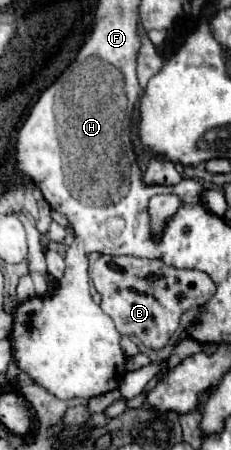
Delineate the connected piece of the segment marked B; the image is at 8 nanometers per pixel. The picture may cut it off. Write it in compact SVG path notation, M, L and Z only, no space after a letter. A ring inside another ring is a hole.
M101 255L91 269L91 281L101 293L101 309L109 315L121 335L135 335L143 345L161 349L167 345L183 311L201 307L215 293L215 283L207 273L195 269L169 267L159 259L141 259L133 255Z

